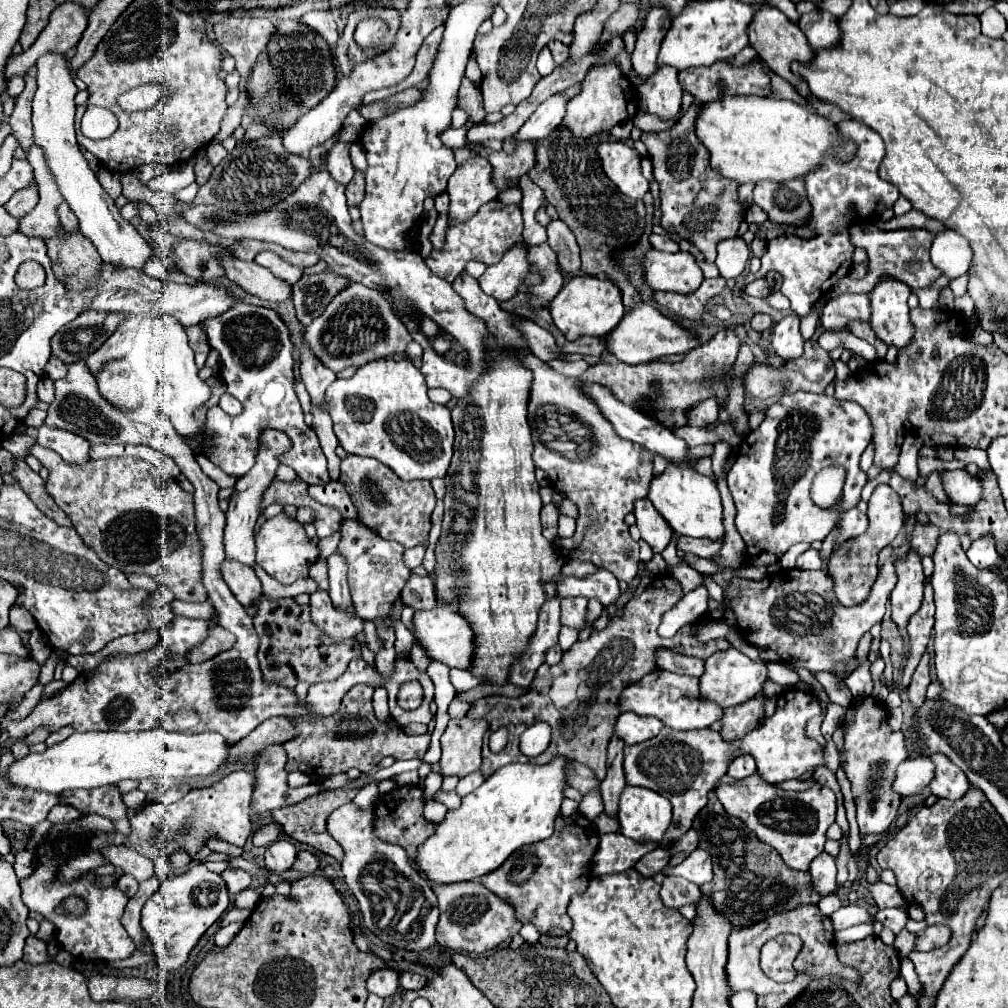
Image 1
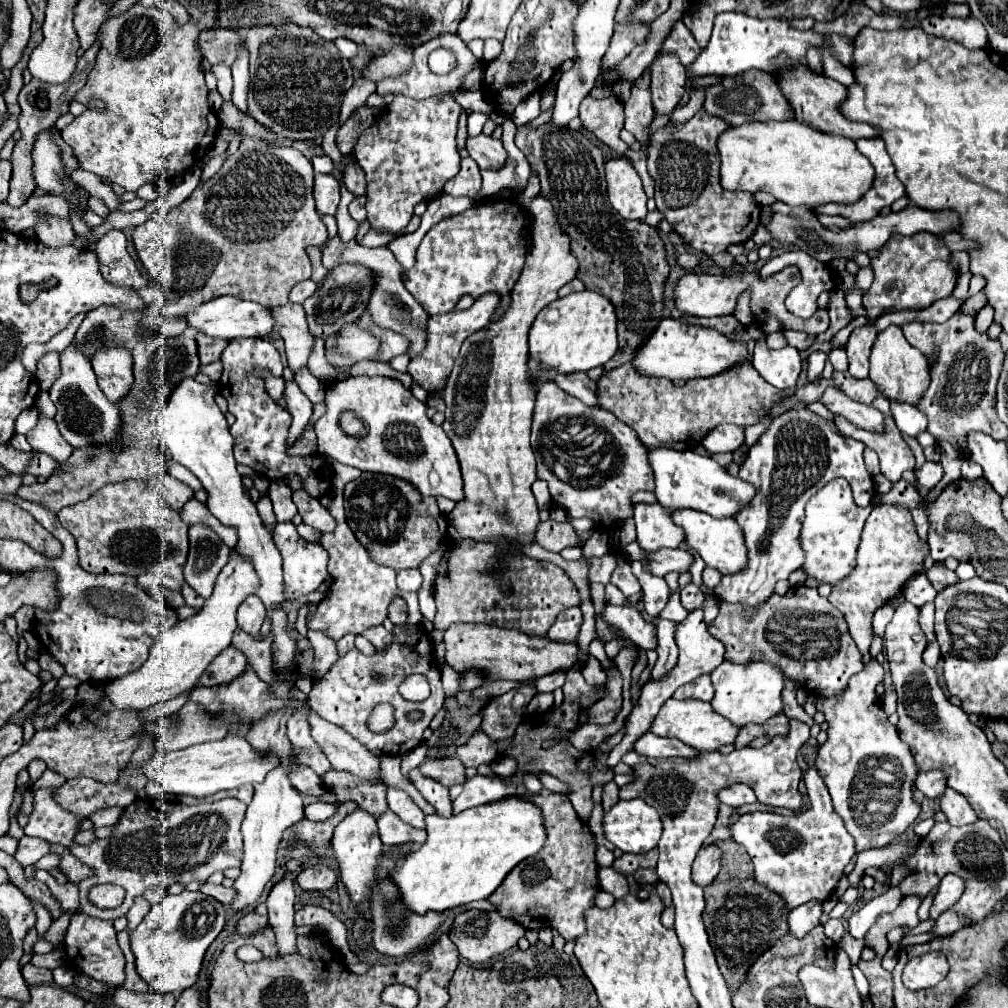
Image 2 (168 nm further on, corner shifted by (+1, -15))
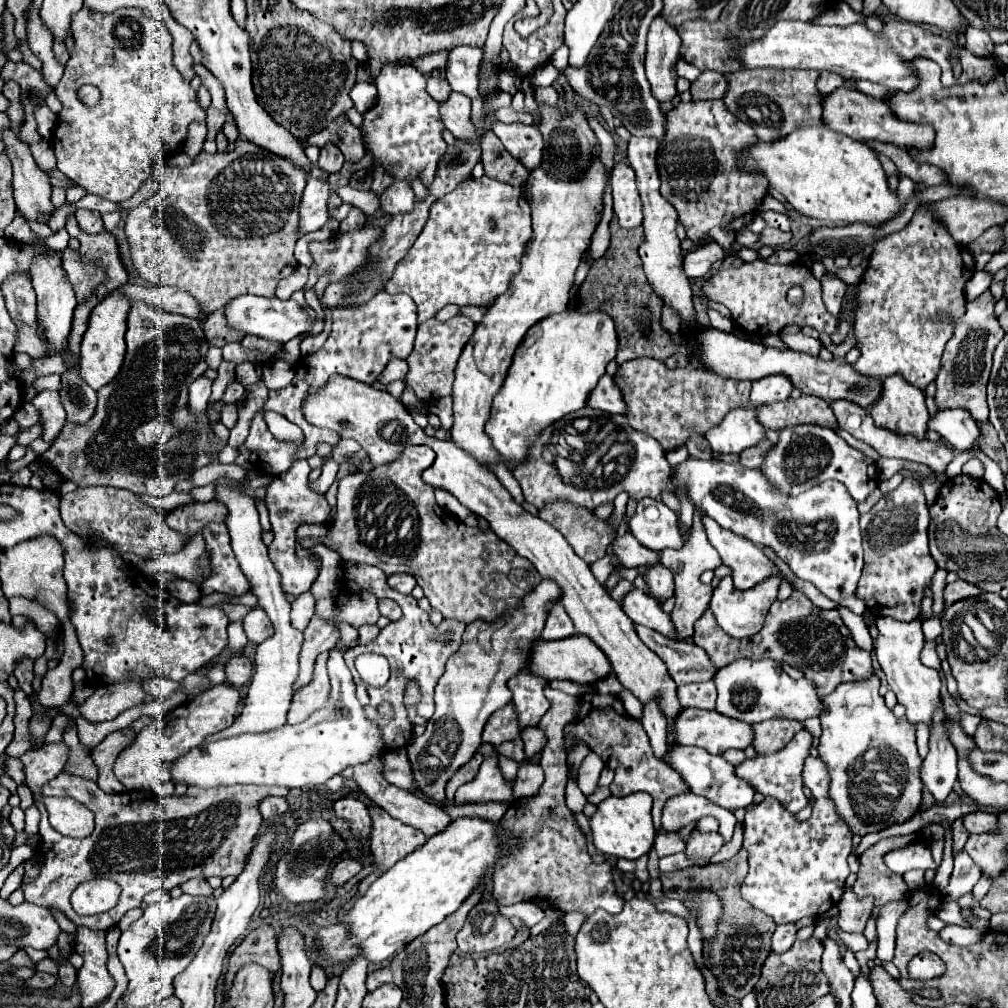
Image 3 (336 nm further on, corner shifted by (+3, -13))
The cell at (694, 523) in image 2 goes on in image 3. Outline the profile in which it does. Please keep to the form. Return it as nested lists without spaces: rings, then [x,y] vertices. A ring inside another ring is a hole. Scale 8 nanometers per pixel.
[[[701,516],[701,520],[709,544],[719,552],[723,564],[731,568],[731,578],[739,590],[747,590],[775,572],[775,564],[761,546],[735,532],[723,530],[709,516]]]

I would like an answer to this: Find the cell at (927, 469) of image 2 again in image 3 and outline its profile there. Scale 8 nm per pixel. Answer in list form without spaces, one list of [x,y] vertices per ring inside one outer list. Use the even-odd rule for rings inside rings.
[[[913,476],[905,478],[901,486],[889,494],[885,494],[867,514],[861,516],[861,536],[865,548],[865,568],[861,580],[857,584],[857,598],[867,604],[867,610],[875,616],[889,616],[895,620],[915,620],[921,614],[921,598],[925,586],[931,584],[931,578],[937,570],[927,546],[927,526],[929,526],[929,510],[921,490],[921,482]]]

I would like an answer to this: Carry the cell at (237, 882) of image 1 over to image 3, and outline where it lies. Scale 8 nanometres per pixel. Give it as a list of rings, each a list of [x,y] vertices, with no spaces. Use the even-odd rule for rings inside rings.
[[[201,878],[183,882],[181,890],[187,892],[187,894],[193,894],[193,896],[213,896],[213,888],[205,880],[201,880]]]

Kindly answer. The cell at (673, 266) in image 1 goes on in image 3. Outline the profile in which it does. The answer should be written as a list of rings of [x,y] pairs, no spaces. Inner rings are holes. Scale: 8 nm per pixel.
[[[763,260],[747,262],[739,268],[727,268],[719,270],[715,276],[711,276],[703,286],[701,292],[707,300],[715,300],[725,304],[731,310],[731,316],[737,326],[747,330],[747,334],[753,336],[765,336],[765,334],[779,334],[779,330],[787,324],[799,324],[799,326],[811,326],[819,332],[833,334],[839,326],[839,318],[833,318],[821,300],[821,284],[819,280],[805,270],[801,264],[769,264]],[[791,286],[803,286],[805,290],[805,306],[789,306],[785,300],[785,294]]]

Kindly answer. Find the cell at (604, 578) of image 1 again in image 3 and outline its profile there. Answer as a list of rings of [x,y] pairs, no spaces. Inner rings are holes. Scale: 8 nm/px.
[[[635,624],[635,630],[641,642],[665,662],[669,676],[675,680],[677,686],[689,684],[689,682],[705,682],[713,678],[715,666],[709,662],[709,656],[705,654],[705,650],[695,646],[691,640],[675,642],[641,624]]]

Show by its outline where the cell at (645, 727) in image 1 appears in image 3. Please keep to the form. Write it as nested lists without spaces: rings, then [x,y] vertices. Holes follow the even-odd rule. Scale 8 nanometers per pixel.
[[[671,744],[671,746],[667,746],[667,752],[663,754],[663,760],[685,778],[685,782],[689,784],[693,794],[705,796],[707,800],[711,800],[713,804],[717,804],[721,808],[739,810],[739,808],[747,808],[753,802],[755,790],[747,782],[737,778],[733,774],[733,764],[725,762],[720,755],[709,754],[707,750],[695,748],[695,746],[683,746],[683,744],[673,746]]]

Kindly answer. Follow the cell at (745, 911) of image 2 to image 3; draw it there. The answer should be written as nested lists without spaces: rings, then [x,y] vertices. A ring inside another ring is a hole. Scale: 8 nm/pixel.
[[[741,848],[733,860],[725,860],[719,864],[707,864],[699,868],[685,868],[677,872],[665,872],[661,874],[663,892],[667,898],[679,898],[685,900],[687,894],[695,888],[703,888],[711,894],[715,894],[723,906],[723,916],[717,926],[717,938],[703,942],[703,954],[707,958],[709,970],[715,974],[715,978],[721,982],[721,990],[727,996],[733,998],[745,998],[753,986],[757,984],[757,978],[761,974],[761,966],[765,958],[771,952],[771,936],[775,930],[773,918],[767,918],[765,912],[759,912],[755,906],[743,900],[741,896],[741,882],[747,874],[747,850]]]

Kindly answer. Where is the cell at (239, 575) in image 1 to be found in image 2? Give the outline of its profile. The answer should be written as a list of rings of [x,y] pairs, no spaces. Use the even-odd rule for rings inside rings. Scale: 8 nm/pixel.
[[[249,596],[247,602],[243,602],[237,610],[239,628],[253,638],[257,638],[263,620],[265,620],[265,608],[263,608],[263,602],[259,602],[257,596]]]

